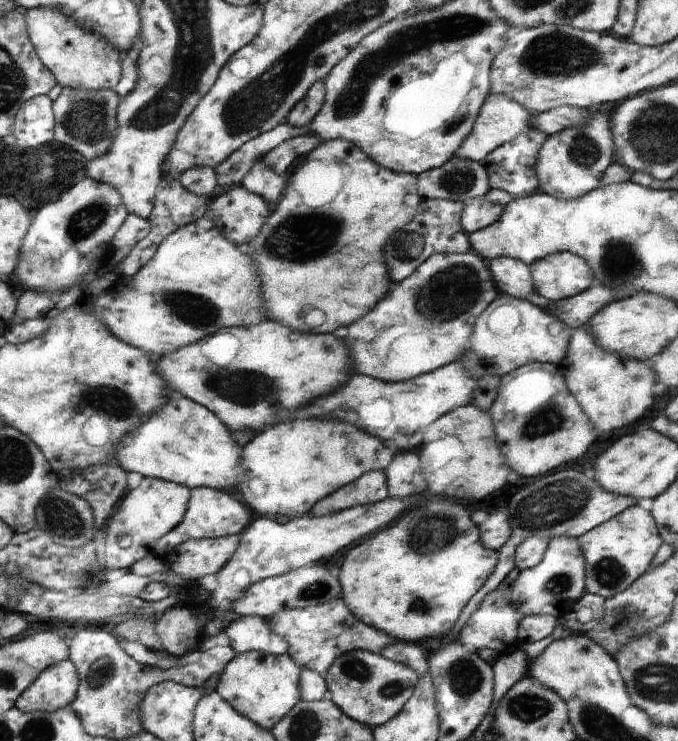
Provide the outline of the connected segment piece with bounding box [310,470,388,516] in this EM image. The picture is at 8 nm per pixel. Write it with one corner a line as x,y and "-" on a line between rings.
383,470
362,475
360,479
347,484
332,495
322,499
310,512
314,516
328,516
348,508
378,503
388,496
386,476

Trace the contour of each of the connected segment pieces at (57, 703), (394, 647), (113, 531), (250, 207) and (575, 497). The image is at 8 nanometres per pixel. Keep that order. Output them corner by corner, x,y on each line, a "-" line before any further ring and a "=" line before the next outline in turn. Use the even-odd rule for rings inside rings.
72,659
50,667
24,695
17,707
22,712
61,711
71,707
81,691
81,673
=
394,641
384,651
380,651
379,653
392,661
409,665
410,668
414,669
414,672
420,673
421,676
429,672
427,664
429,653
419,643
=
144,477
137,488
129,489
106,527
108,569
129,569
148,554
154,554
158,540
180,526
181,520
185,518
191,494
192,490
186,485
154,477
=
242,186
211,199
209,207
221,231
237,246
256,238
270,214
264,198
=
562,470
560,472
552,472
550,476
542,476
538,480
534,480
532,484
524,486
522,490
518,490
510,504
508,504
508,512
510,512
510,538
500,547
498,551
498,566
494,568
494,572
488,576
488,580
484,582
484,586
474,594
468,604
464,606
459,619
454,622
454,626
450,628
444,637
452,640
459,636
461,628
464,628
470,620
470,615
479,609
482,600
488,596
489,592
500,587
508,573
516,566
515,564
515,547
522,544
530,536
538,536
538,538
556,538
570,537
579,538
585,532
592,531
593,528
600,526
613,516
620,515
628,507
633,507
638,500
631,496
620,496
618,493
611,493
609,490
602,488
594,478
588,478
588,474
582,474
580,470

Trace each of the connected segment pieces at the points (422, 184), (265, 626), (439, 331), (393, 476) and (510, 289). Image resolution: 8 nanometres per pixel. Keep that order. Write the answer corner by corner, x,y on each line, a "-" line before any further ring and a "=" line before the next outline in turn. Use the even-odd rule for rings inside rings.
454,155
448,163
417,175
420,196
454,202
466,202
468,198
484,197
491,189
488,173
481,163
460,160
=
257,616
233,617
225,628
236,653
256,651
274,656
289,652
288,641
270,628
269,621
=
474,250
467,253
437,253
425,260
408,279
397,283
397,287
373,311
362,316
362,320
343,328
340,337
344,338
352,363
361,375
390,383
416,379
421,374
461,360
470,348
470,338
478,316
496,298
494,283
492,274
-
400,322
412,322
422,330
426,328
430,336
426,332
400,336
392,342
386,358
380,360
372,348
372,340
386,328
=
401,451
392,463
385,468
389,476
390,496
392,498
408,498
422,494
426,490
426,480
420,468
420,456
=
500,257
490,260
490,268
494,268
494,280
503,293
525,301
536,294
532,270
525,261

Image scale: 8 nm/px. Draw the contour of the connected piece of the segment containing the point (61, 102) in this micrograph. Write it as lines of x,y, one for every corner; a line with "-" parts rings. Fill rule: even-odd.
64,88
54,103
58,121
56,139
76,148
88,161
108,154
116,142
118,128
121,127
118,116
123,99
121,93
114,89
95,91

